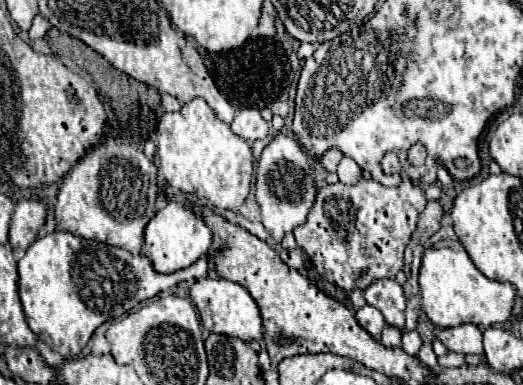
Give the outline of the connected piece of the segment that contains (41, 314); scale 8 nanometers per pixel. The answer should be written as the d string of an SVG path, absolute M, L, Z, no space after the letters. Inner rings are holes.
M54 231L36 239L18 261L18 293L26 323L52 351L68 359L78 357L102 323L128 313L180 281L204 279L214 269L214 253L206 253L194 265L176 273L158 273L146 255L132 255L120 247L88 241L68 231Z

